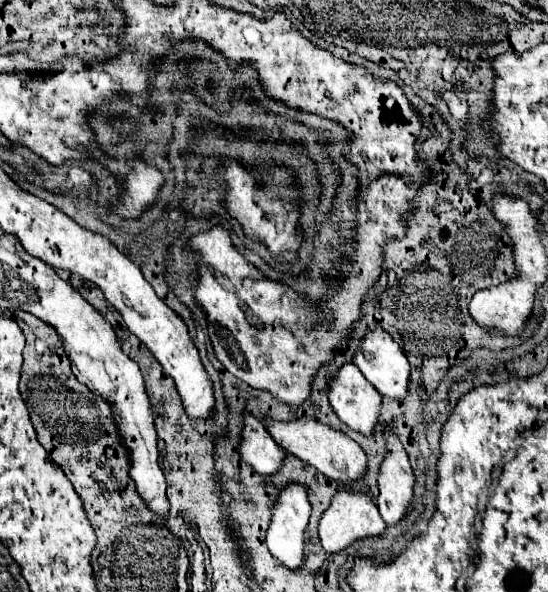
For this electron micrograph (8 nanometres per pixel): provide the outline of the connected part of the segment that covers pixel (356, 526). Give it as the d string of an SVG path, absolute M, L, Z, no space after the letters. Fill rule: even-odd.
M337 492L337 496L333 498L329 510L325 510L321 522L319 522L319 538L321 538L321 546L329 552L329 554L337 554L341 550L345 550L347 546L361 542L365 538L379 538L385 534L385 522L379 516L379 510L375 506L375 502L371 502L369 496L365 494L357 494L357 492Z

